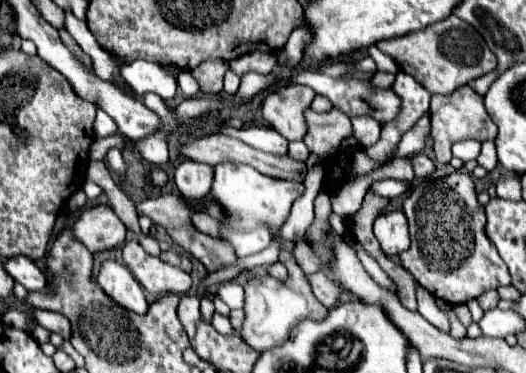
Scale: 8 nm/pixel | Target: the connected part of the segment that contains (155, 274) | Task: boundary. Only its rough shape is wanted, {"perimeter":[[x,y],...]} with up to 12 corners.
{"perimeter":[[123,245],[123,263],[153,295],[185,295],[189,273]]}

